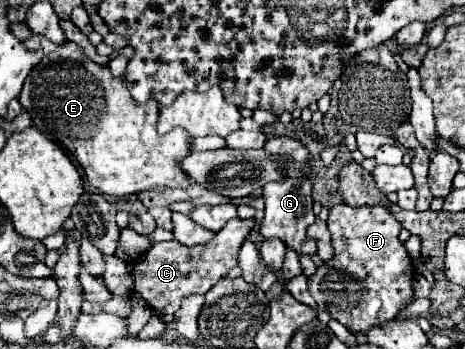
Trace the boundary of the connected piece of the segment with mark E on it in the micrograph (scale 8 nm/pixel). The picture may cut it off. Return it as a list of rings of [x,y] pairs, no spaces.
[[[32,34],[22,44],[32,50],[52,48],[54,60],[44,60],[34,68],[34,72],[30,72],[18,100],[22,108],[32,116],[34,126],[42,134],[46,134],[50,140],[62,144],[76,158],[76,162],[82,166],[86,174],[86,180],[94,188],[110,196],[128,196],[128,194],[138,194],[142,190],[152,190],[152,188],[186,188],[188,186],[188,178],[178,168],[178,160],[190,154],[190,136],[178,127],[164,136],[156,132],[158,108],[160,108],[156,100],[148,100],[148,104],[138,104],[132,98],[130,90],[122,84],[122,80],[112,78],[108,66],[100,66],[88,60],[82,48],[74,42],[54,44],[42,34]]]

